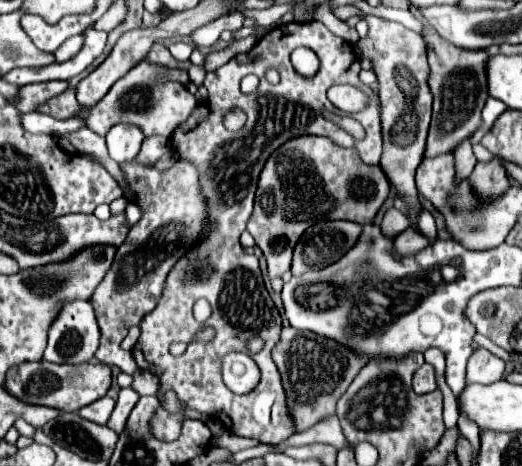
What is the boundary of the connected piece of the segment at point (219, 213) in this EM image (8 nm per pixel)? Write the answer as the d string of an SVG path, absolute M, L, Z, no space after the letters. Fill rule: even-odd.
M314 20L280 24L264 34L250 52L238 54L218 70L206 74L202 86L208 90L208 102L196 106L192 116L172 134L172 146L176 148L178 156L190 160L200 170L200 184L212 206L212 216L218 222L218 230L210 236L210 240L206 238L206 242L200 242L176 262L166 278L166 290L156 308L140 322L142 334L132 348L132 356L138 368L150 370L160 378L162 392L172 388L186 408L194 408L208 414L210 418L218 418L228 432L242 438L254 438L264 444L280 444L296 434L294 418L290 416L286 392L282 388L282 378L270 356L270 350L280 340L282 318L264 286L258 258L246 254L240 244L240 234L246 230L252 214L258 176L270 154L278 146L286 144L286 140L298 136L326 136L342 148L354 148L360 154L360 160L366 164L380 162L380 100L378 92L360 82L358 72L360 58L354 54L352 46L346 40L334 36L322 22ZM298 46L306 46L318 54L320 72L314 78L302 78L294 72L290 64L290 52ZM268 68L276 68L280 72L278 84L270 84L266 80ZM246 74L256 74L260 78L260 86L252 96L244 96L240 92L240 80ZM334 84L354 84L362 88L370 98L368 108L358 114L344 114L342 110L336 110L326 98L326 90ZM232 108L240 108L246 114L246 124L238 132L228 132L224 128L224 118ZM324 112L358 120L366 130L364 140L356 140L336 122L328 120ZM198 298L206 298L212 306L212 316L204 322L216 330L216 338L210 344L194 342L194 334L200 326L204 326L192 318L192 306ZM254 336L264 340L264 348L256 354L250 354L256 360L262 376L250 394L238 396L224 386L220 376L220 360L214 356L224 356L232 350L248 352L246 342ZM174 342L188 344L182 356L170 354L170 344Z

